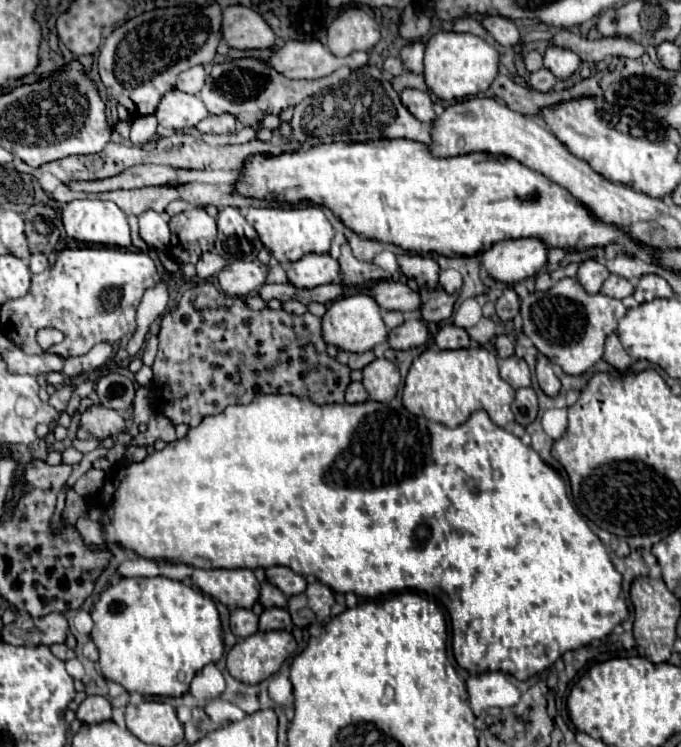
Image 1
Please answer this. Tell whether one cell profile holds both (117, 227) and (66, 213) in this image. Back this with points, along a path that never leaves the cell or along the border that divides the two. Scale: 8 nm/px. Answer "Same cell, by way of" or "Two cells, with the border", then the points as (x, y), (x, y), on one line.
Same cell, by way of (87, 206)

